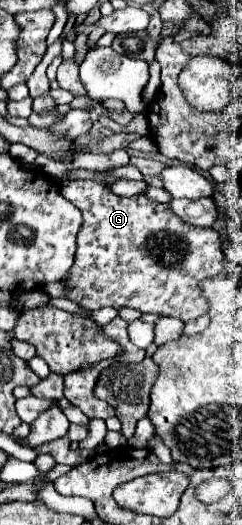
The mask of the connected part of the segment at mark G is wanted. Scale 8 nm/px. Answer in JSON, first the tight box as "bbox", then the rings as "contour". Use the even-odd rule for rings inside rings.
{"bbox":[59,181,223,321],"contour":[[[69,181],[61,183],[59,191],[83,213],[83,225],[77,235],[77,253],[71,271],[67,273],[65,297],[77,305],[97,311],[101,307],[131,307],[141,313],[159,313],[193,321],[207,313],[207,299],[199,291],[199,283],[205,277],[217,277],[223,271],[223,249],[215,229],[195,227],[181,221],[171,205],[157,203],[147,195],[119,197],[107,185],[97,181]]]}

